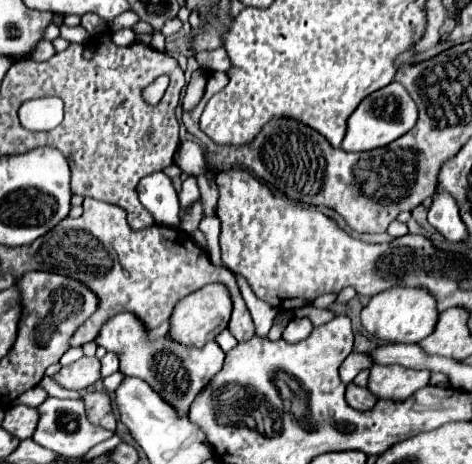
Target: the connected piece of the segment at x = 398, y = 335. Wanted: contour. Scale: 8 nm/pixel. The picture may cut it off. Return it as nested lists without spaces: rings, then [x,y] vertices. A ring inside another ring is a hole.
[[[394,287],[374,295],[362,309],[360,319],[362,327],[372,337],[378,337],[388,343],[420,343],[424,337],[430,335],[430,331],[434,331],[438,311],[436,311],[436,301],[432,299],[432,295],[428,295],[428,291]]]

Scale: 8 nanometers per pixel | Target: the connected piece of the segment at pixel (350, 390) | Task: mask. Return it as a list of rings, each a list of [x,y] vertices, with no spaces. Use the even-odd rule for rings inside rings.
[[[348,383],[348,387],[346,387],[346,401],[348,401],[350,407],[354,407],[358,411],[360,409],[366,411],[366,409],[372,409],[378,399],[366,387],[358,387],[356,383]]]

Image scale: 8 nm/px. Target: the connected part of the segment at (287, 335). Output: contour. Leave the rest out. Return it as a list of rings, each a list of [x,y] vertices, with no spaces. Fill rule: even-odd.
[[[298,317],[294,319],[282,333],[282,339],[288,343],[298,343],[302,339],[306,339],[312,333],[312,323],[308,317]]]

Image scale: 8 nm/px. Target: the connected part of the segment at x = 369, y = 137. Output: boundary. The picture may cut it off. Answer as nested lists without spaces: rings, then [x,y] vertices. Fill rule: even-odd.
[[[390,83],[384,89],[378,89],[376,93],[362,99],[360,107],[356,107],[356,111],[350,115],[342,149],[356,153],[356,151],[370,151],[384,147],[396,141],[398,137],[406,135],[416,125],[416,119],[418,119],[418,107],[410,99],[406,89],[400,83]]]

